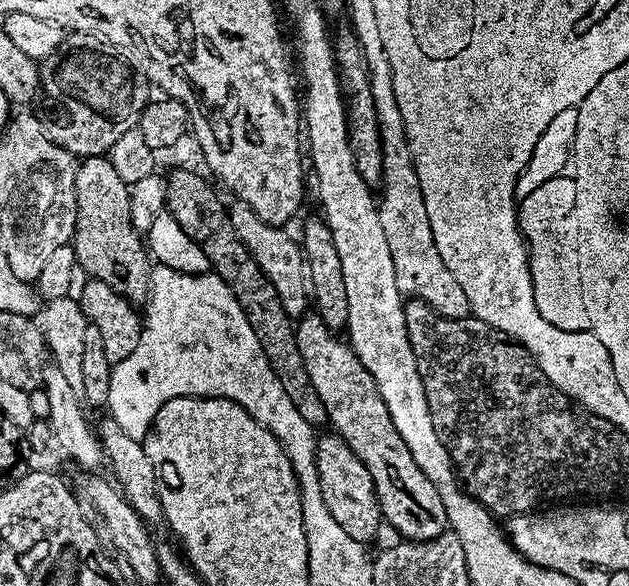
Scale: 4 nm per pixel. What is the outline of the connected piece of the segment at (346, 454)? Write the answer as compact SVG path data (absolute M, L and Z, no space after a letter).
M321 435L317 439L317 466L323 503L327 503L331 516L347 531L347 535L359 542L369 543L381 527L383 528L375 483L372 482L371 473L367 471L359 455L355 455L355 451L351 451L351 447L339 435L332 436Z

